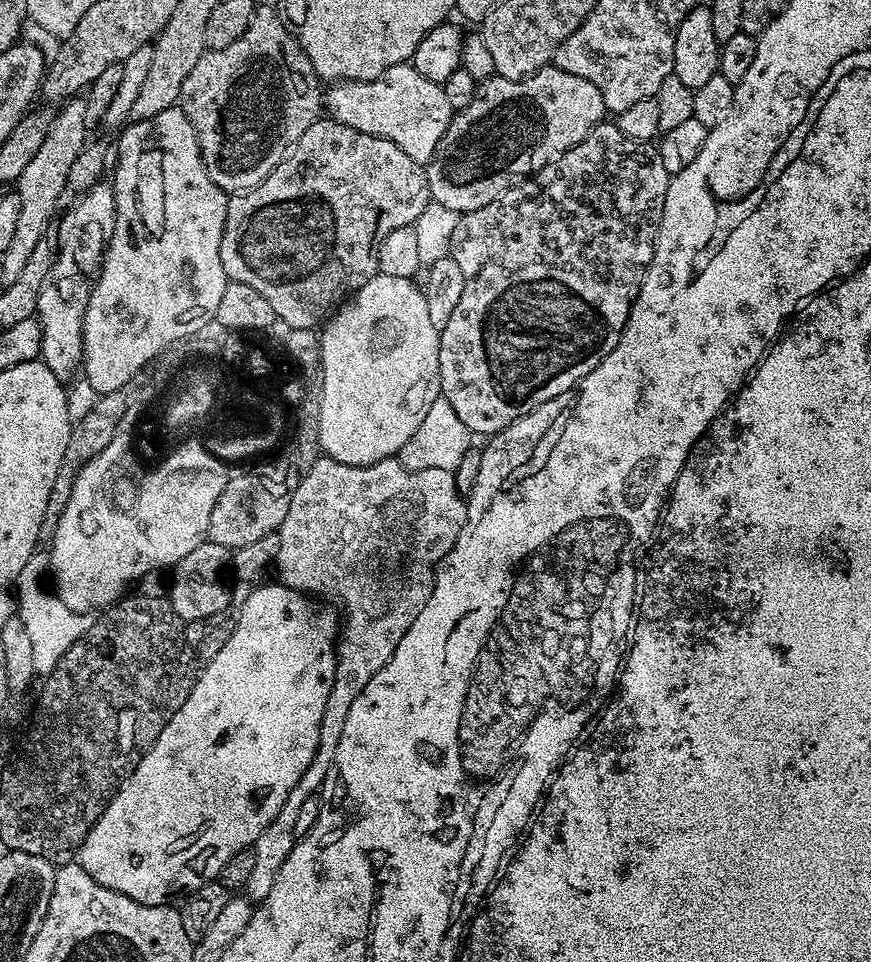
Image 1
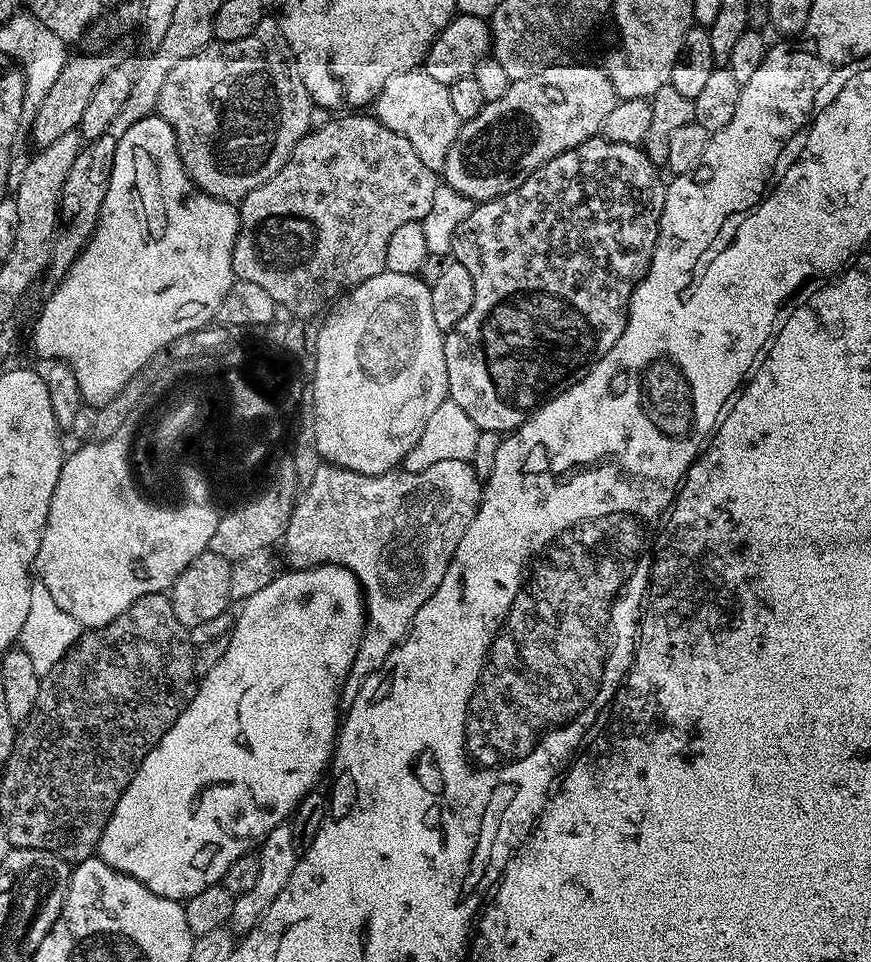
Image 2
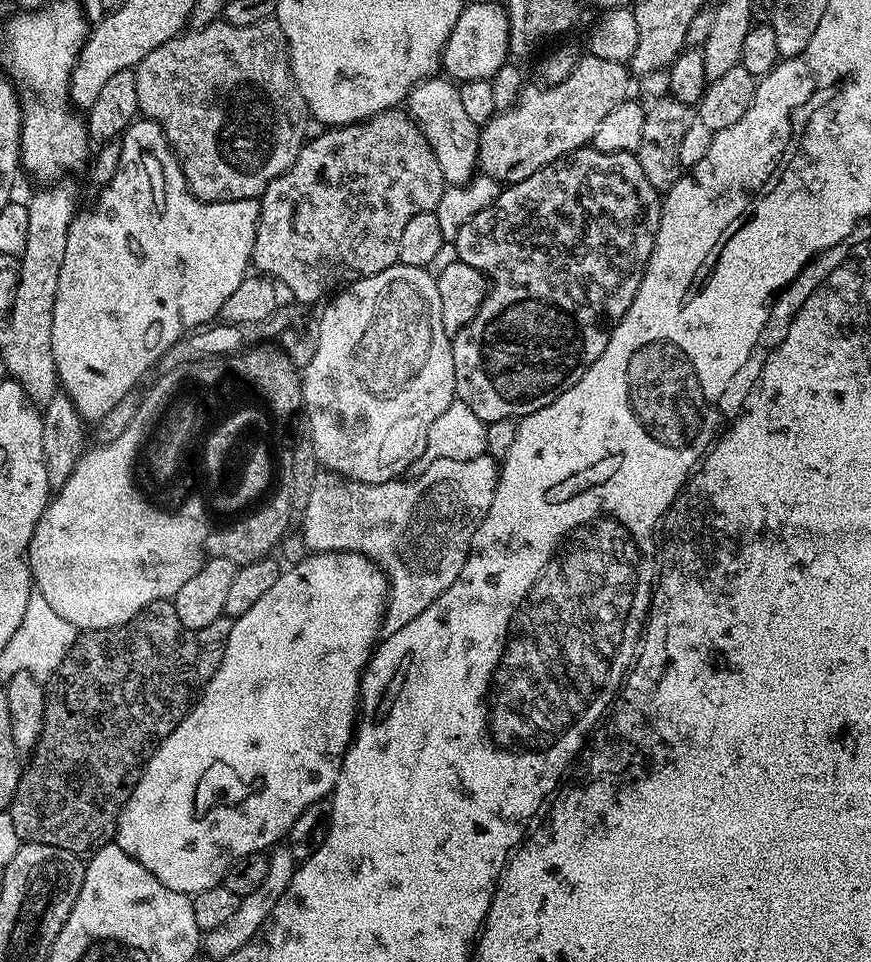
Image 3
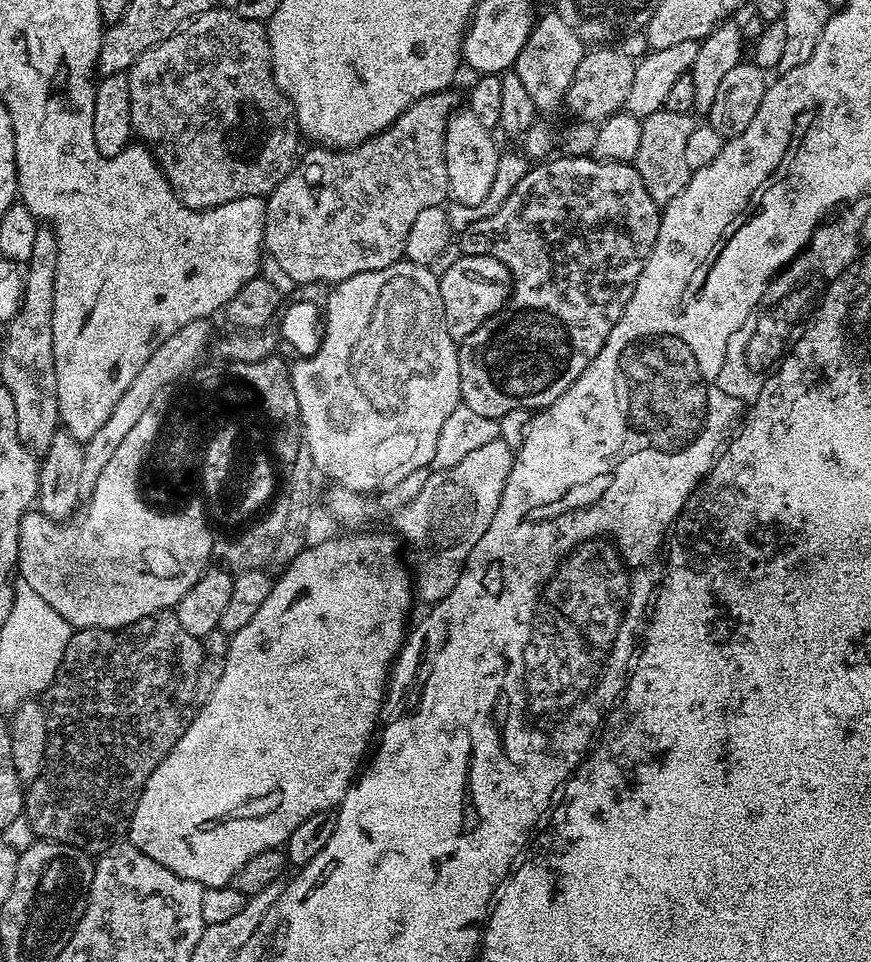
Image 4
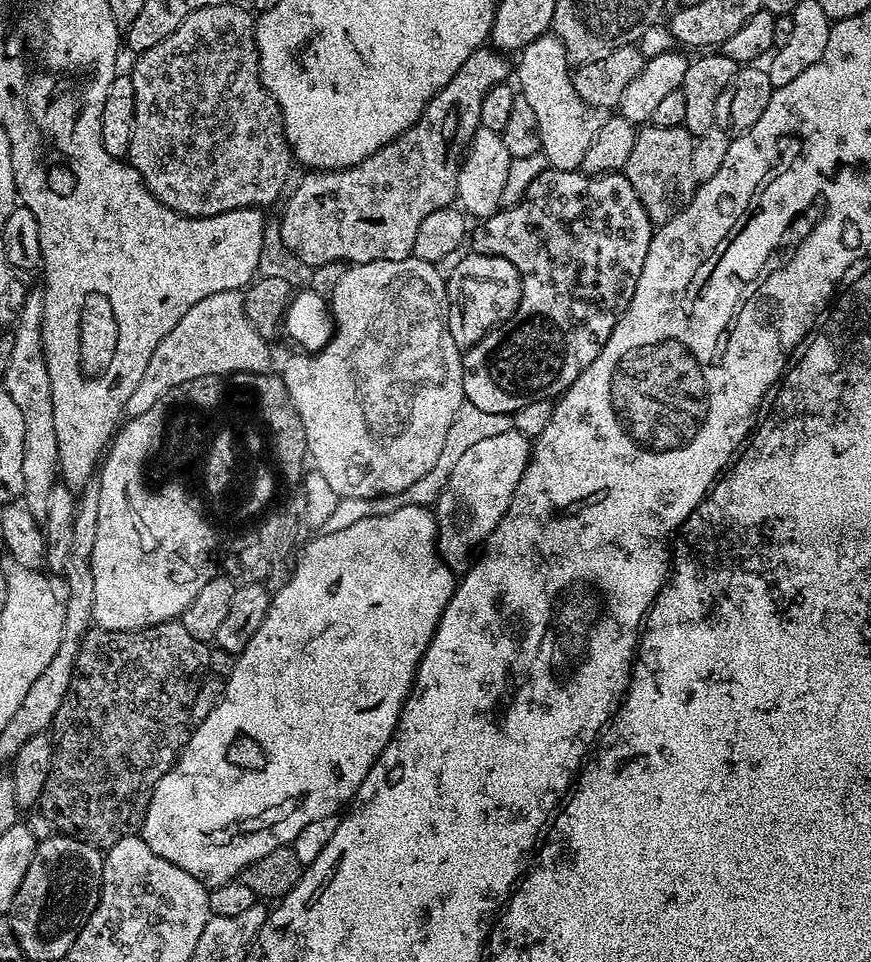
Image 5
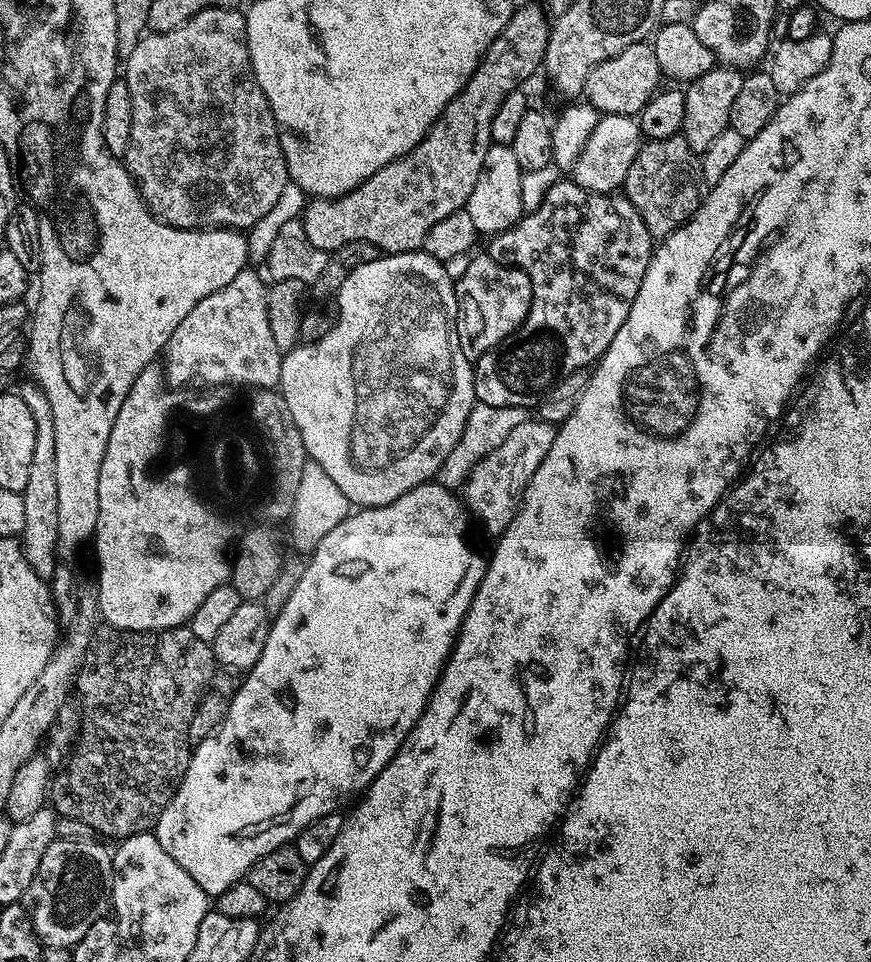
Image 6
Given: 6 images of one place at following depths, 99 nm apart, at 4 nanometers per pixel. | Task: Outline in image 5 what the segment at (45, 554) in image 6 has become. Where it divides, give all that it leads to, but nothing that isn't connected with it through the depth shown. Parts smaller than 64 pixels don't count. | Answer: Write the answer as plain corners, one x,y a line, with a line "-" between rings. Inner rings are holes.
36,290
27,296
28,293
19,305
10,332
14,338
14,351
10,353
10,366
6,366
2,387
10,394
10,398
14,398
18,410
22,410
22,422
26,425
26,438
22,446
22,499
30,510
33,521
43,522
48,517
50,490
54,490
58,483
58,433
54,430
54,398
50,390
50,374
46,370
46,354
42,342
44,293

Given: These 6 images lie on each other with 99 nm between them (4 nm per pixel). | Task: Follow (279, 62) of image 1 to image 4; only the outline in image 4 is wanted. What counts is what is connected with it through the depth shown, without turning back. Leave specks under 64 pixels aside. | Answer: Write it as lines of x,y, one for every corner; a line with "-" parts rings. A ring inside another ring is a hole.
217,6
198,14
193,20
188,21
184,27
179,28
173,36
158,42
150,50
146,50
133,62
128,69
130,82
130,118
135,139
151,150
153,158
164,171
164,176
170,182
176,197
188,208
217,208
226,202
234,202
238,198
251,196
267,197
291,174
294,161
297,159
296,147
302,141
302,133
296,124
296,111
294,106
282,94
278,82
272,73
272,55
268,41
267,27
261,21
242,18
231,7

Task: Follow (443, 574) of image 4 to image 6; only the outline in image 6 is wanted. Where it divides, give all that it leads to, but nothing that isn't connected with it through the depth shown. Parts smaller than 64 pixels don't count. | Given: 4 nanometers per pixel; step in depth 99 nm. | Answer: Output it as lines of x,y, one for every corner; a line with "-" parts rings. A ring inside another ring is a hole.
530,418
522,422
511,434
502,441
498,450
490,450
482,462
473,468
467,480
462,485
462,500
467,511
480,519
480,524
492,535
498,538
514,522
514,514
518,514
520,503
524,500
524,491
534,478
534,470
542,466
542,458
550,450
556,437
557,425
548,424
539,418

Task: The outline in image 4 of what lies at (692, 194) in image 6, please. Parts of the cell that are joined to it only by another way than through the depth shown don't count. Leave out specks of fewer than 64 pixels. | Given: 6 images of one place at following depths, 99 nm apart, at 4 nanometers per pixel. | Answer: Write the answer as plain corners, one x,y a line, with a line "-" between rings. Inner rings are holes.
665,108
640,121
642,138
634,166
642,178
642,186
646,186
646,194
650,194
650,198
654,198
656,204
668,204
674,198
678,198
678,194
682,194
682,190
688,185
692,171
690,166
686,166
686,142
690,134
694,134
697,123
695,115
674,114

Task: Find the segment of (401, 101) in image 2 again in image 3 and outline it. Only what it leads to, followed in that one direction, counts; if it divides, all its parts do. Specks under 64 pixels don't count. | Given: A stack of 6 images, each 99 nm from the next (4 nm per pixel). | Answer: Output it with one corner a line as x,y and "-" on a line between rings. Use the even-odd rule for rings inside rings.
425,78
412,87
406,101
406,111
413,120
419,124
428,144
432,147
434,158
438,160
438,166
442,166
442,174
449,185
467,184
469,180
477,175
478,165
478,142
480,141
480,128
474,122
470,122
462,107
460,89
451,79

